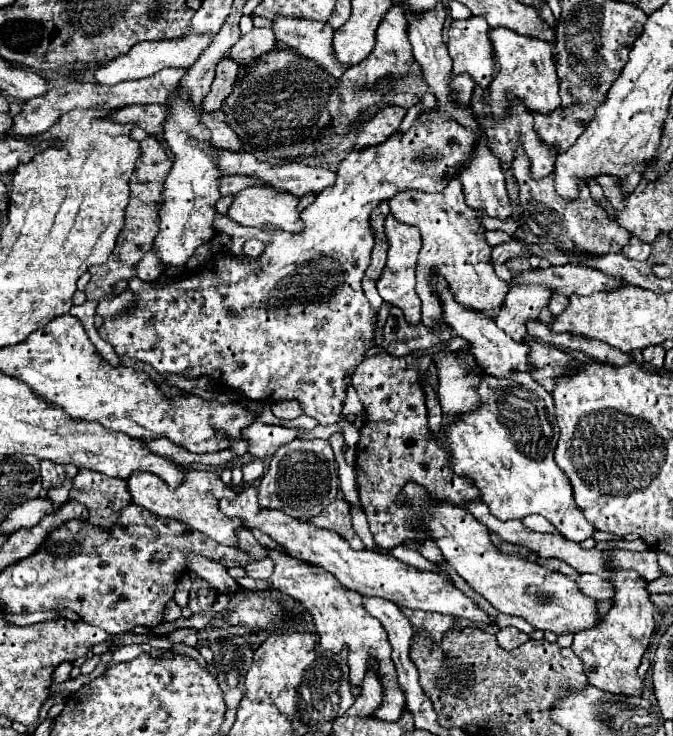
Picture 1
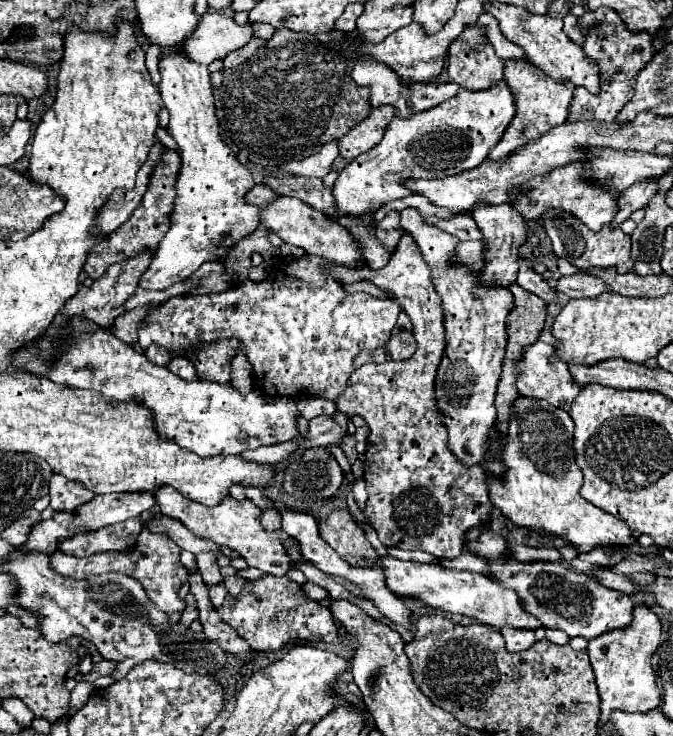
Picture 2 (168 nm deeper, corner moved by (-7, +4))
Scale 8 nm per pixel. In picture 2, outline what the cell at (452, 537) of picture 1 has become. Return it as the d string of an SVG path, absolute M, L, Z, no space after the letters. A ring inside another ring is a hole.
M473 526L463 536L463 546L479 556L485 558L489 572L487 576L493 578L503 588L511 588L517 592L521 606L531 612L545 628L559 628L573 636L583 636L587 640L597 638L609 630L625 628L631 622L633 602L627 594L611 590L603 586L595 576L575 572L561 560L531 560L531 562L517 562L511 556L511 550L505 538L493 532L489 526Z

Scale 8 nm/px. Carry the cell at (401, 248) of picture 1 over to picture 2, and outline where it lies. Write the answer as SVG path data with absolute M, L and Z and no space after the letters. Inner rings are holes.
M403 232L397 250L391 254L387 266L377 272L371 268L355 270L355 276L361 276L361 280L371 280L379 288L391 292L399 306L411 318L413 334L417 338L417 350L409 360L383 364L371 362L357 368L349 378L349 390L345 390L345 394L341 394L341 398L337 398L335 402L341 412L349 416L363 416L371 432L363 454L363 478L369 492L367 508L363 510L363 514L367 516L367 520L371 520L379 540L385 546L423 550L437 558L457 558L463 552L461 534L477 526L477 522L489 518L493 504L489 502L483 466L465 466L461 464L461 460L457 460L455 454L451 454L447 446L447 428L443 424L445 416L441 414L441 410L437 410L435 378L445 350L445 330L441 326L441 300L433 290L429 266L425 266L425 260L421 258L421 250L417 250L417 242L413 240L413 236L409 232Z

